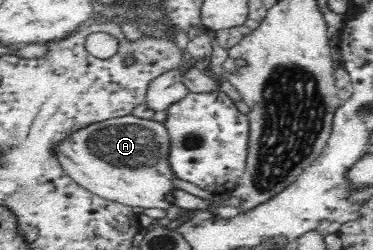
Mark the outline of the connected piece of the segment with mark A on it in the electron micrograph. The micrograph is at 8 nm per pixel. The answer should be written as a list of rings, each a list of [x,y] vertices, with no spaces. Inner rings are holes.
[[[130,114],[121,118],[109,119],[89,125],[87,128],[84,128],[83,131],[76,132],[74,136],[70,137],[70,139],[64,140],[63,143],[55,149],[55,153],[58,153],[59,162],[63,165],[63,170],[70,177],[72,177],[76,183],[79,183],[84,189],[87,189],[89,192],[103,197],[104,199],[116,201],[122,205],[127,205],[131,208],[144,207],[144,209],[152,209],[152,207],[158,207],[158,209],[165,209],[168,211],[168,209],[172,209],[172,207],[174,207],[174,202],[170,203],[170,201],[166,201],[166,195],[172,195],[172,193],[176,191],[176,187],[174,187],[174,179],[177,177],[175,170],[171,168],[171,153],[169,152],[169,149],[171,147],[172,140],[167,130],[166,120],[152,121],[138,118]]]

